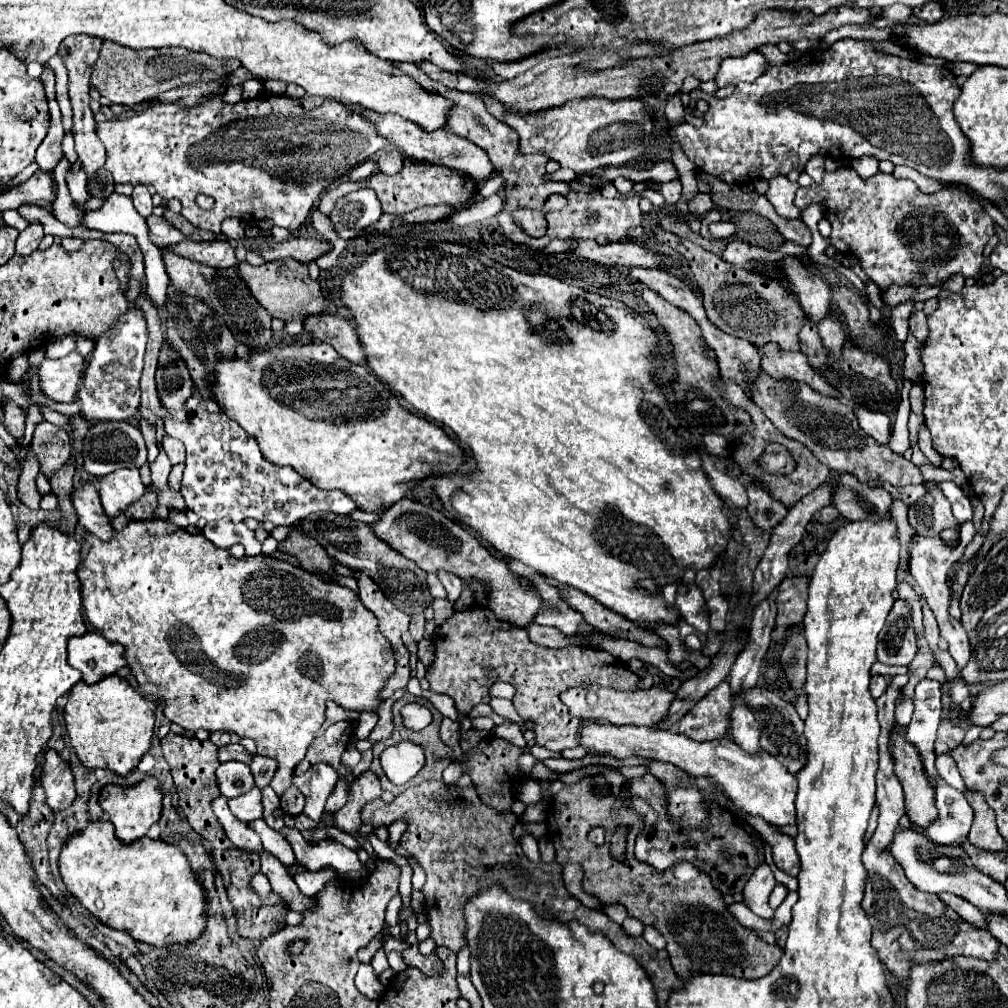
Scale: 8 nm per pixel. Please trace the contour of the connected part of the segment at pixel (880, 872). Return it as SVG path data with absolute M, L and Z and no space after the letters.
M893 676L883 696L877 698L879 708L879 770L877 770L877 804L879 804L879 826L871 838L871 842L863 850L863 864L867 870L867 884L865 884L865 898L863 910L867 912L873 928L871 946L877 950L879 960L887 966L891 974L895 974L901 982L907 982L911 972L911 964L917 962L939 962L951 956L973 956L983 960L995 960L999 952L999 940L995 940L987 930L971 928L959 914L951 912L937 896L917 890L905 876L903 868L885 852L887 844L893 840L893 834L899 826L901 816L905 814L905 800L903 788L899 778L893 772L893 758L889 754L889 732L893 728L893 712L895 700L899 698L901 688L909 682L909 676Z

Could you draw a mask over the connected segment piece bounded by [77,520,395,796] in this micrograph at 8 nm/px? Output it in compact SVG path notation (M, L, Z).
M133 520L129 522L121 532L115 532L113 540L109 544L103 544L95 536L85 536L85 540L91 544L89 554L83 558L83 564L77 570L77 576L81 580L81 600L83 610L89 618L89 622L101 630L101 634L111 640L125 646L125 660L131 666L131 672L135 680L139 682L141 692L163 700L165 704L165 716L179 724L181 728L195 732L195 730L209 730L209 732L235 732L245 738L253 738L257 744L257 754L269 756L279 762L279 768L271 780L271 788L281 796L289 786L293 778L295 766L303 760L309 744L313 742L313 734L321 728L325 722L325 706L329 700L337 702L345 710L357 710L357 712L377 712L379 710L379 692L387 680L387 676L395 670L395 658L389 640L379 632L375 614L371 614L359 596L343 588L339 584L321 580L317 574L309 574L307 570L299 570L291 564L285 564L283 560L275 556L243 556L233 558L229 550L217 548L213 542L209 542L203 534L189 534L187 530L175 526L167 520Z

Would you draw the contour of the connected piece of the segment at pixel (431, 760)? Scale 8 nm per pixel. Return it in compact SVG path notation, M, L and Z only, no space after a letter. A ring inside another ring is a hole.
M405 692L405 694L403 694L399 700L395 700L395 704L393 704L393 726L395 726L395 728L393 728L393 734L391 734L387 740L381 740L381 742L375 742L375 744L373 744L375 762L373 762L371 770L373 770L377 776L385 776L383 770L381 770L381 764L379 764L379 754L381 754L385 748L389 748L391 744L395 744L395 742L411 740L411 742L417 742L419 746L423 746L425 758L427 758L427 764L425 764L423 770L419 772L417 780L425 780L425 776L441 778L441 772L443 772L451 762L459 762L459 760L455 758L453 750L451 750L451 748L441 740L441 736L439 736L441 720L443 720L441 712L439 712L435 706L431 706L431 702L427 704L427 700ZM409 702L425 704L425 706L429 706L431 712L433 712L433 722L431 722L427 728L423 728L421 732L411 732L411 730L407 730L407 728L403 726L403 722L401 722L399 710L401 710L401 706L405 706L405 704L409 704Z

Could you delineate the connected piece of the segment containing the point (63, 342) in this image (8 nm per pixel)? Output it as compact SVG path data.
M61 336L61 338L55 338L51 344L47 344L47 358L61 358L73 350L75 350L75 338Z

